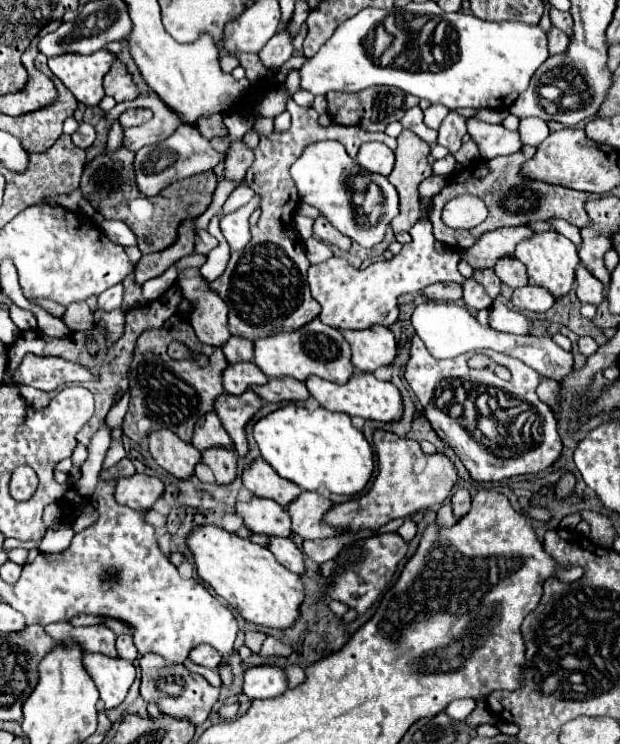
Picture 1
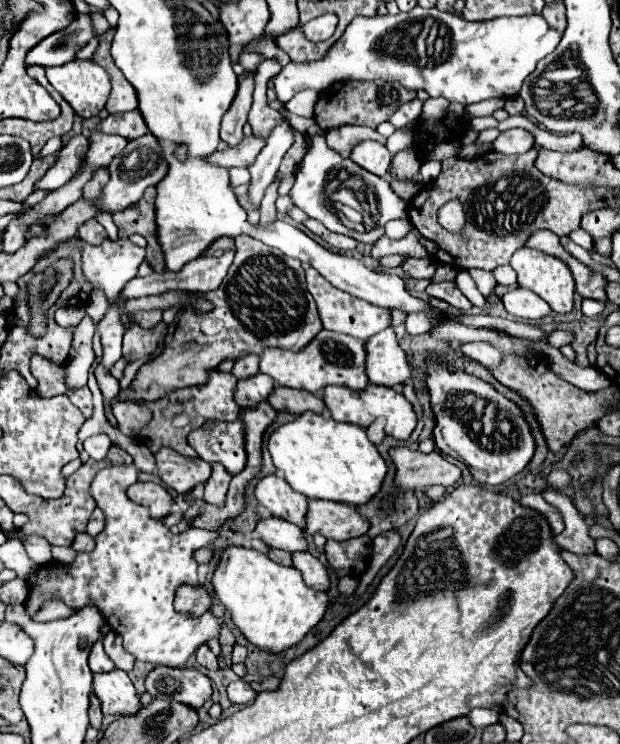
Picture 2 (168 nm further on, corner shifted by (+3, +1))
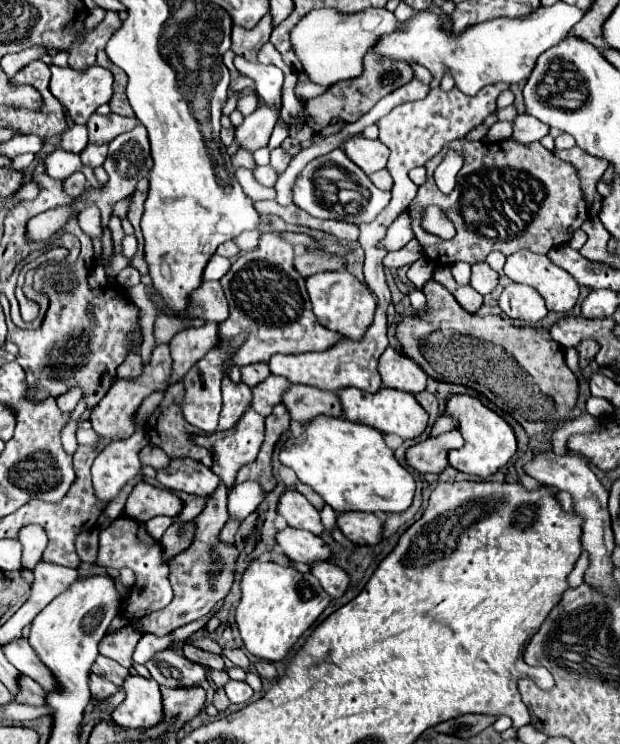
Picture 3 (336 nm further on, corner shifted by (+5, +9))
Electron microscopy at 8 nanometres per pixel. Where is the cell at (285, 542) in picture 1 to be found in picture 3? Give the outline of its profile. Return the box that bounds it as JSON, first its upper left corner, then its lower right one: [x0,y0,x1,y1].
[311,562,349,598]

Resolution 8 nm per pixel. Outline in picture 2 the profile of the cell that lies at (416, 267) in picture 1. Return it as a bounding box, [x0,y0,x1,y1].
[307,268,391,340]

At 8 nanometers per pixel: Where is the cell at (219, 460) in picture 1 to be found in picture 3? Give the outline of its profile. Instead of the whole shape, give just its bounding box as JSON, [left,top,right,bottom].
[131,484,237,636]

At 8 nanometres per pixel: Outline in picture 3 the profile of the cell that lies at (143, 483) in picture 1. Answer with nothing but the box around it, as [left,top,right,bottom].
[125,480,183,520]

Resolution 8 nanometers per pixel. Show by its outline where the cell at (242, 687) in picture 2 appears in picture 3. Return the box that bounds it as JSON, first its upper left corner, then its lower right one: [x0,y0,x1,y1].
[225,680,253,704]

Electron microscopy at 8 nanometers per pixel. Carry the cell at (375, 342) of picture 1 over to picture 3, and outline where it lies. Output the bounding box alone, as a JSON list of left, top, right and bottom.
[377,346,425,394]

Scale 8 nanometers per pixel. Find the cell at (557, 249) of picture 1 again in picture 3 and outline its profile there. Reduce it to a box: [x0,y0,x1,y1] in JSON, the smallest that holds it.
[505,250,579,312]

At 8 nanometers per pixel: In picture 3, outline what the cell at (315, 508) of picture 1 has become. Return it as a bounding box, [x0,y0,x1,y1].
[337,512,381,546]

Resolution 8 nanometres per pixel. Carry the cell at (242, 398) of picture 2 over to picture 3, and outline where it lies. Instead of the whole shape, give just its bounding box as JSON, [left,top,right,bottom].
[251,376,289,416]

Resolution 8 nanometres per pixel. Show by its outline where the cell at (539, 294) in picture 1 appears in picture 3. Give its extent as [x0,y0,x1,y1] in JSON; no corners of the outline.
[499,284,547,326]

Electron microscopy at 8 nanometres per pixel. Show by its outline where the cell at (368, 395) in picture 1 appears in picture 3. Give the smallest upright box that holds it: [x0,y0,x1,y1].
[337,386,429,440]

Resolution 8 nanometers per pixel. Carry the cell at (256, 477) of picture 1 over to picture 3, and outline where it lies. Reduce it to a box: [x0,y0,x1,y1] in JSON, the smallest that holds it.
[277,488,323,536]

